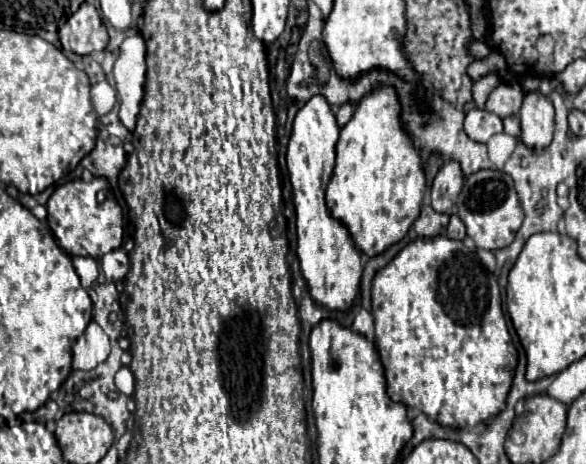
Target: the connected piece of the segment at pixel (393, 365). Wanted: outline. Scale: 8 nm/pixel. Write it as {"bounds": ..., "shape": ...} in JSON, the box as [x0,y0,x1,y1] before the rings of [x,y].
{"bounds":[371,234,517,428],"shape":[[[439,234],[409,242],[375,274],[371,302],[375,342],[385,370],[387,394],[393,402],[421,408],[431,420],[459,428],[487,422],[505,408],[505,398],[517,366],[517,350],[511,342],[501,310],[495,274],[489,272],[479,256],[461,240],[451,240]]]}

